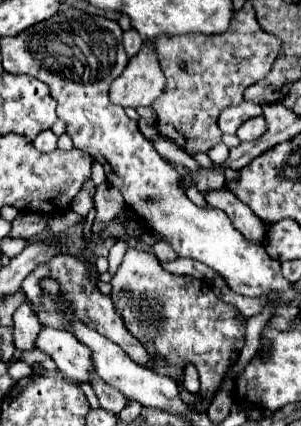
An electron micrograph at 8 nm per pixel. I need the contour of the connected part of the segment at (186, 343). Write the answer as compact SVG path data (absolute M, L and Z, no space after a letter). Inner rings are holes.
M135 248L125 252L117 274L111 278L111 286L113 302L117 310L121 310L121 316L133 336L139 338L151 354L169 362L169 370L161 370L159 364L149 364L149 368L175 378L177 370L183 368L185 362L193 362L199 370L201 396L213 398L233 352L241 350L245 342L245 326L239 322L241 314L237 308L219 300L205 280L171 274L161 266L153 252Z

